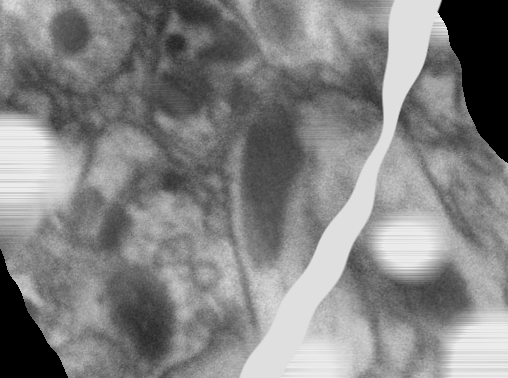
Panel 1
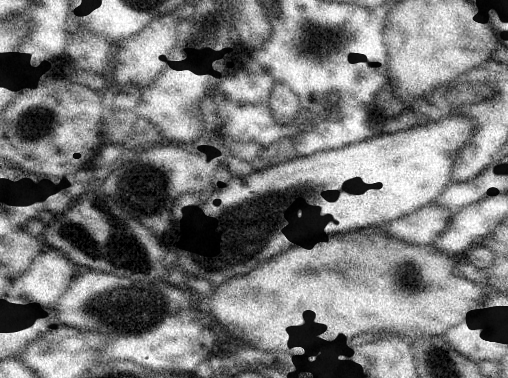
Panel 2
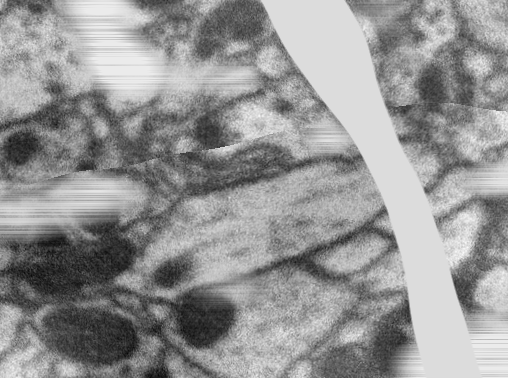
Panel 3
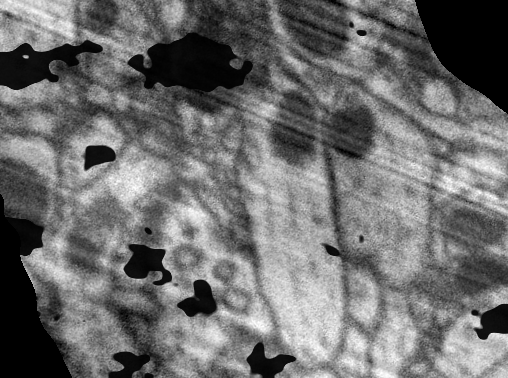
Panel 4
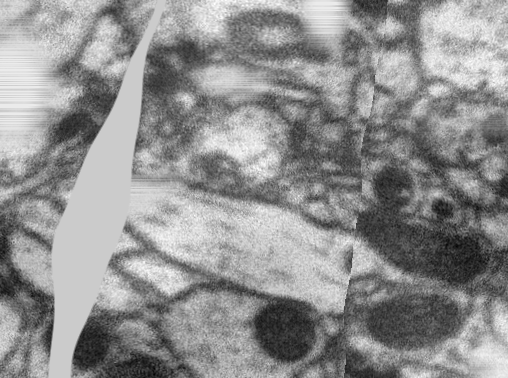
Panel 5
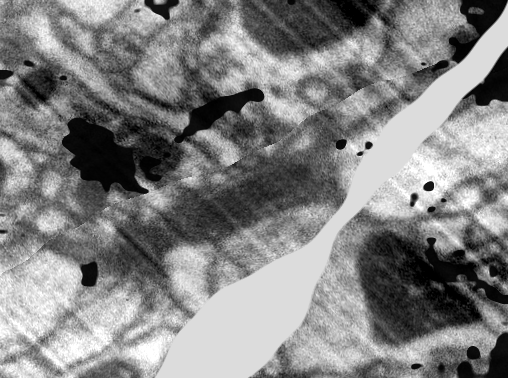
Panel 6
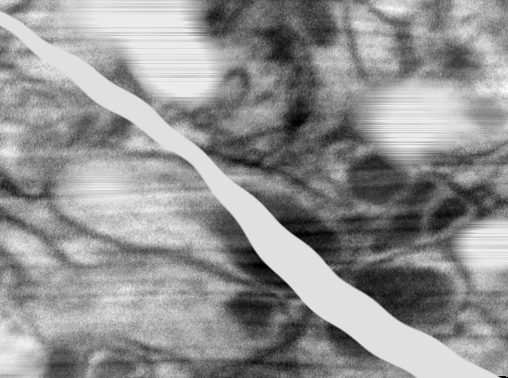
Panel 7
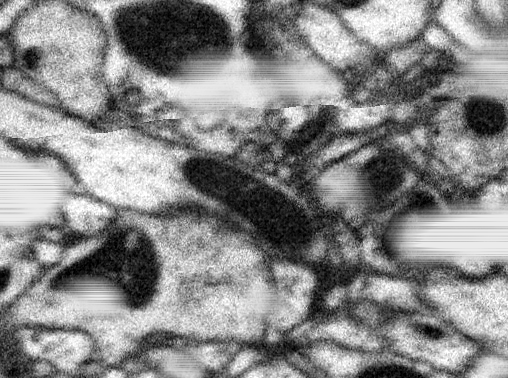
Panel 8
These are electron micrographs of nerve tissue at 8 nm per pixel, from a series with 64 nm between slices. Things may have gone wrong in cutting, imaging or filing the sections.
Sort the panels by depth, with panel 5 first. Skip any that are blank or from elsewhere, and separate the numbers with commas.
5, 3, 4, 7, 2, 1, 8, 6

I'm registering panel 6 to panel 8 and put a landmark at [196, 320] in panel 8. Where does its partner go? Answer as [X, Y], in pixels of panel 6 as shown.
[346, 357]

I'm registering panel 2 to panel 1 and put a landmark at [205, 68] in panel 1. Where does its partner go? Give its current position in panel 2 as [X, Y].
[136, 217]

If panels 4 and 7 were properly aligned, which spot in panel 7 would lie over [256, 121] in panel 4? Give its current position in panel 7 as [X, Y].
[325, 207]

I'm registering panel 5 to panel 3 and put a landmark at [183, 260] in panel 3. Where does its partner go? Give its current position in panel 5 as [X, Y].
[306, 271]

